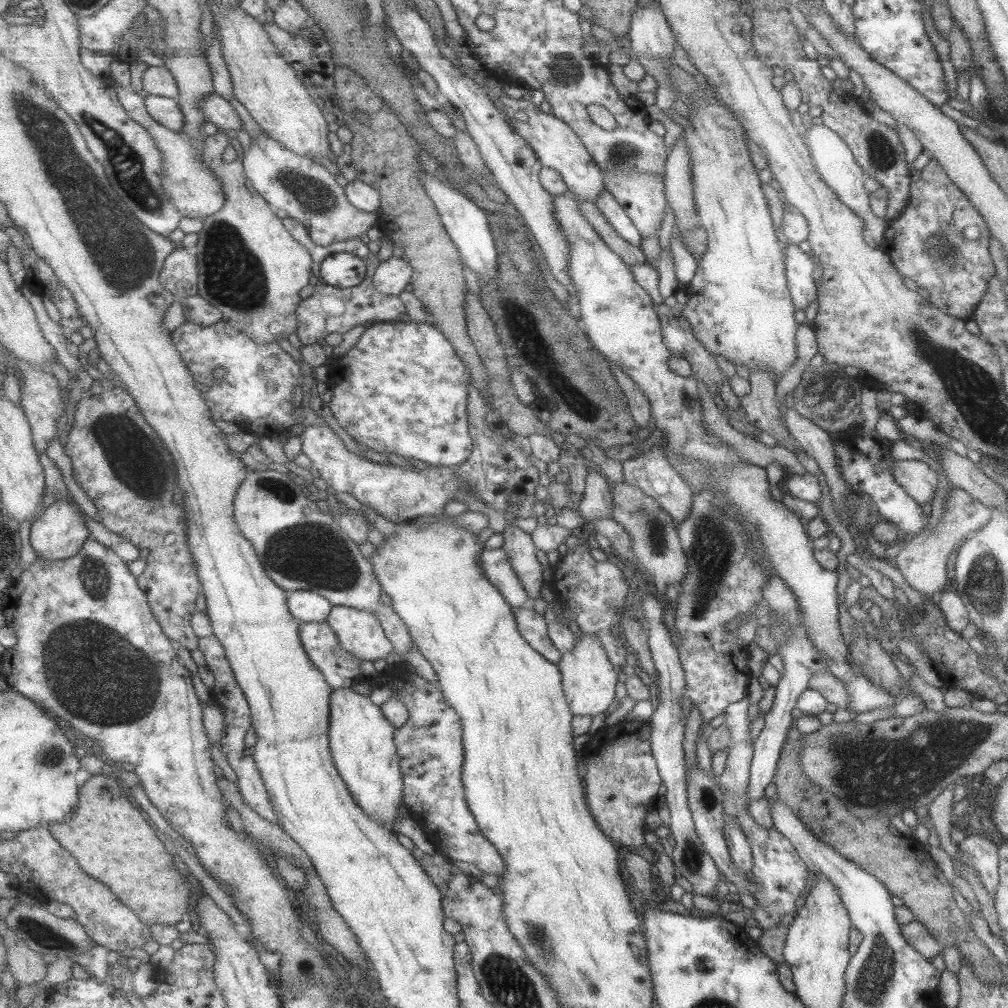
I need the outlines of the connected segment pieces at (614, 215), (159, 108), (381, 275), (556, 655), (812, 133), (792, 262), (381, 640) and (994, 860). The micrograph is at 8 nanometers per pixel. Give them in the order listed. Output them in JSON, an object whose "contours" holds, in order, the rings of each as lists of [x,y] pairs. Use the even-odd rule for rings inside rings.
{"contours":[[[[604,189],[596,197],[596,206],[606,216],[608,221],[610,221],[610,224],[616,229],[618,235],[634,246],[641,246],[640,243],[643,238],[640,236],[640,231],[634,226],[627,212],[607,189]]],[[[149,95],[146,97],[146,107],[155,117],[155,120],[166,125],[166,127],[176,132],[185,129],[187,117],[178,99]]],[[[394,256],[383,262],[376,273],[375,284],[384,294],[402,295],[408,284],[414,284],[415,267],[406,258]]],[[[515,607],[514,611],[516,611],[516,616],[518,616],[520,631],[524,633],[524,637],[548,660],[552,660],[556,665],[560,665],[560,662],[564,659],[564,653],[552,641],[546,614],[543,616],[531,607],[524,609]]],[[[816,124],[809,126],[808,131],[801,130],[806,133],[806,142],[811,150],[811,156],[813,158],[813,163],[815,166],[816,172],[820,176],[820,179],[837,195],[837,197],[846,205],[848,208],[852,209],[858,217],[862,217],[864,219],[864,230],[869,233],[872,238],[877,243],[877,246],[881,246],[882,240],[885,238],[885,232],[888,226],[888,221],[885,218],[876,216],[872,212],[871,204],[870,204],[870,194],[868,190],[864,187],[864,183],[868,178],[864,173],[864,170],[858,163],[856,163],[856,159],[854,159],[854,155],[852,154],[852,149],[848,147],[848,145],[840,138],[838,133],[834,132],[834,130],[827,128],[826,126],[820,125],[816,126]]],[[[788,244],[783,250],[792,302],[794,302],[796,311],[804,310],[818,297],[817,283],[812,277],[816,261],[814,257],[810,257],[808,253],[802,251],[797,244]]],[[[335,605],[328,621],[340,635],[342,645],[363,660],[382,665],[390,652],[396,650],[374,611]]],[[[969,835],[959,842],[960,850],[968,854],[968,862],[964,865],[970,865],[976,869],[976,873],[980,875],[980,881],[984,883],[984,887],[988,889],[988,893],[994,898],[994,893],[996,893],[996,887],[1000,883],[999,876],[999,845],[994,843],[992,840],[981,835]]]]}

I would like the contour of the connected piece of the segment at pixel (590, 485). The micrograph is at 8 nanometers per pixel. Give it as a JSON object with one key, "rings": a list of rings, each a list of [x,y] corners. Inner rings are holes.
{"rings":[[[588,469],[585,480],[584,497],[578,509],[584,516],[586,523],[593,523],[601,518],[611,518],[614,502],[612,502],[612,492],[606,477],[600,472]]]}

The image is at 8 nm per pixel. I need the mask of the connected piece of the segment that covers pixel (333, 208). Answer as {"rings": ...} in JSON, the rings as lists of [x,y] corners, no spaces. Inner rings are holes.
{"rings":[[[265,130],[263,135],[253,138],[244,163],[247,176],[256,189],[275,209],[285,210],[288,216],[306,224],[318,244],[330,246],[368,234],[368,230],[380,220],[380,212],[364,212],[349,199],[347,188],[338,182],[324,163],[318,164],[310,156],[296,154]]]}

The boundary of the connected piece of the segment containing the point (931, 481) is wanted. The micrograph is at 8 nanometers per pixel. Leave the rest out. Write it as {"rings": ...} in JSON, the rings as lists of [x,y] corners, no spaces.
{"rings":[[[896,460],[894,462],[894,479],[908,495],[912,496],[918,504],[926,502],[932,504],[936,495],[940,475],[925,461],[920,460]]]}

